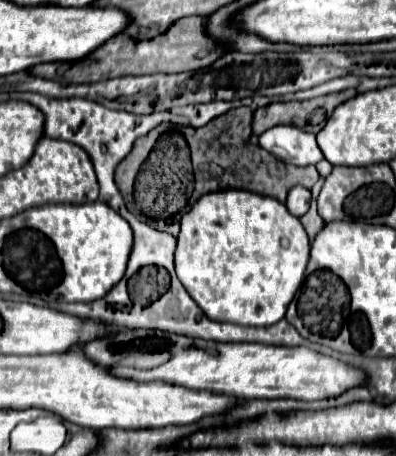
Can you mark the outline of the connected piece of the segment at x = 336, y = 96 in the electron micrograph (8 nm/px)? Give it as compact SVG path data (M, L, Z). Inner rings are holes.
M345 89L339 93L329 93L323 97L309 99L309 101L271 103L255 111L253 133L261 135L263 131L275 125L295 125L295 127L305 127L305 131L319 133L325 127L325 121L331 117L333 109L355 95L357 95L355 89Z

